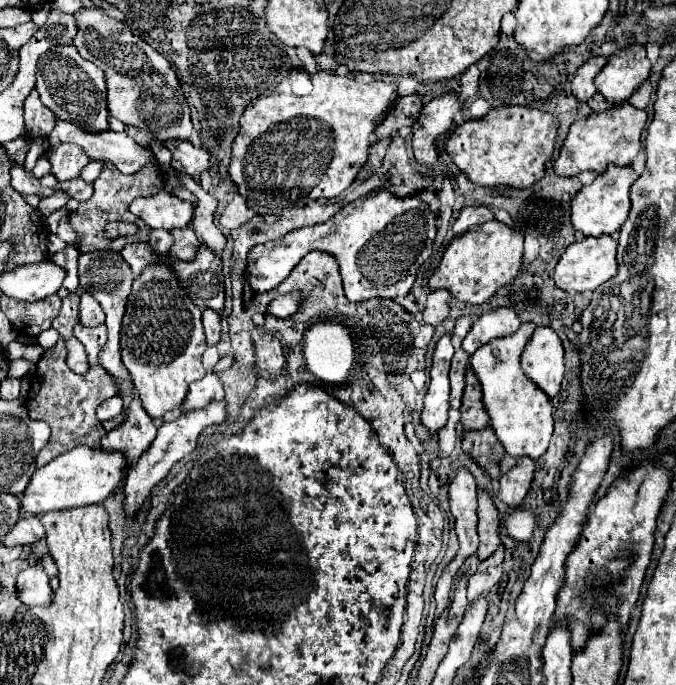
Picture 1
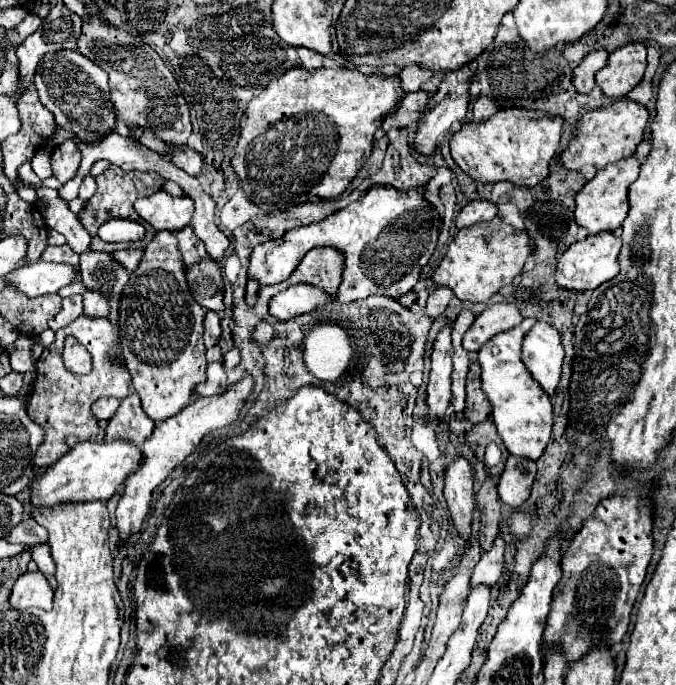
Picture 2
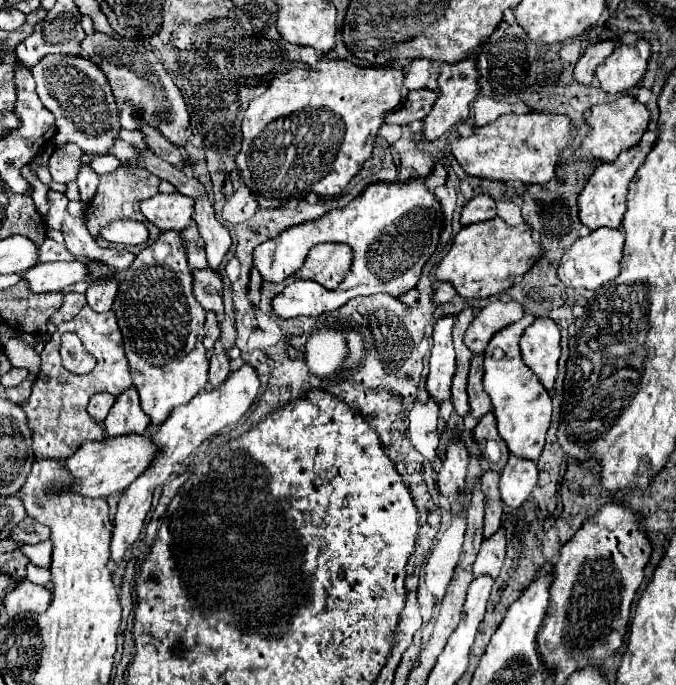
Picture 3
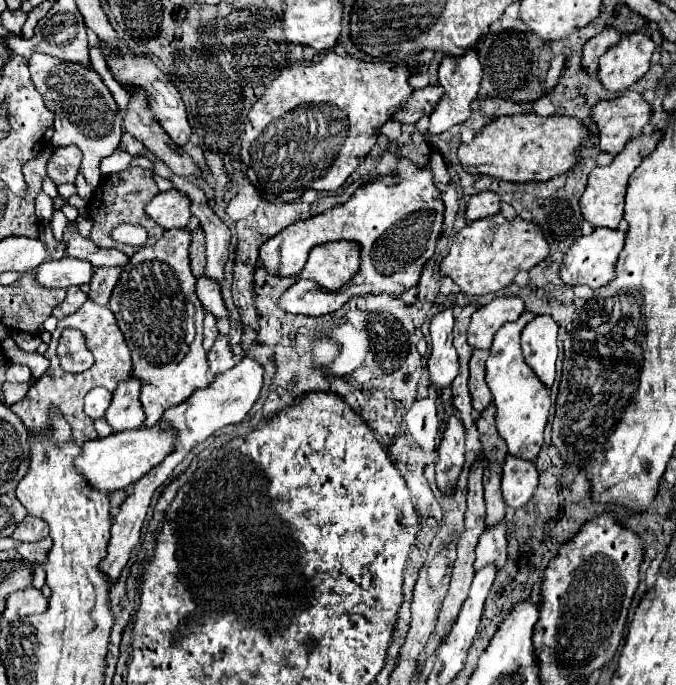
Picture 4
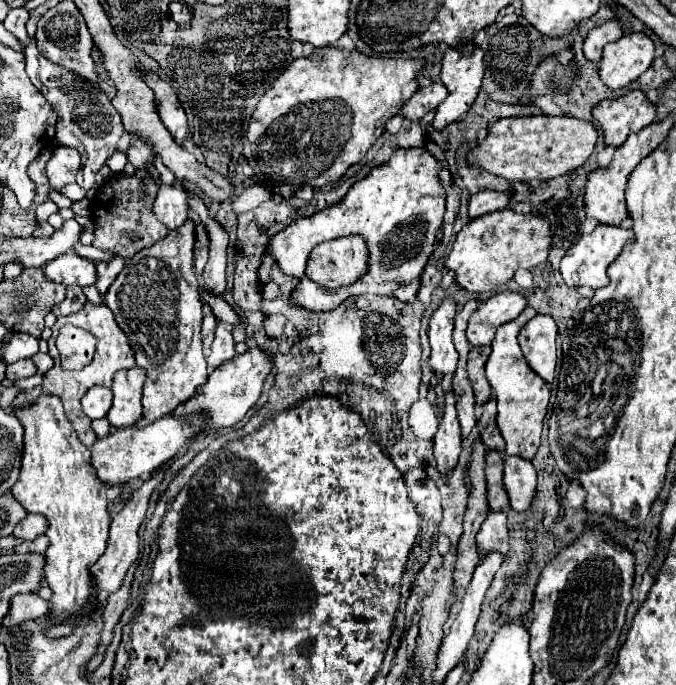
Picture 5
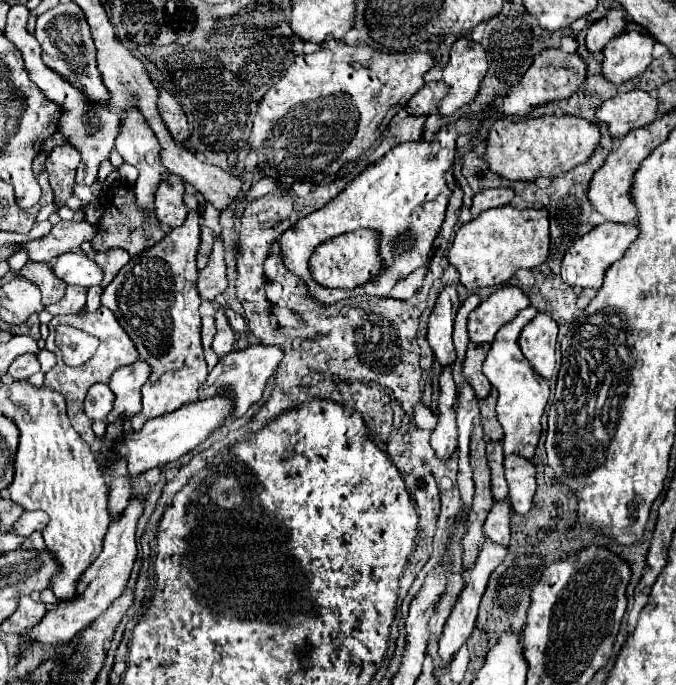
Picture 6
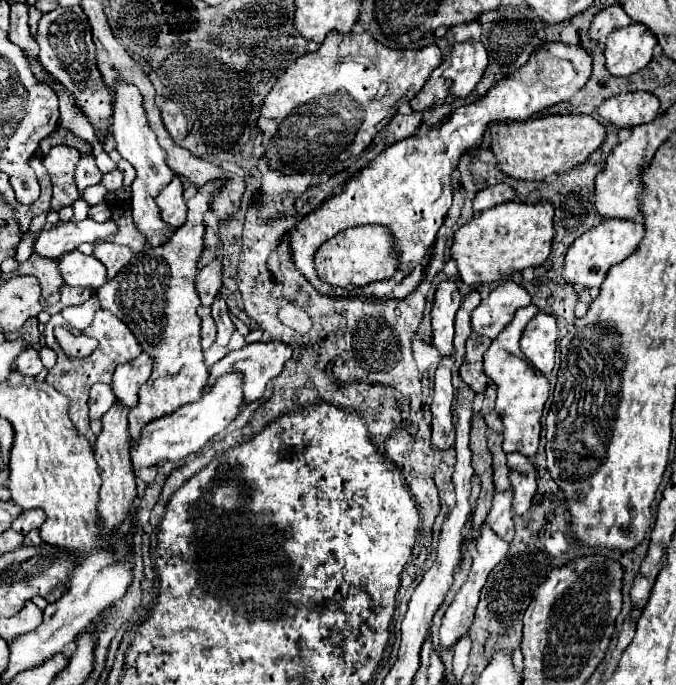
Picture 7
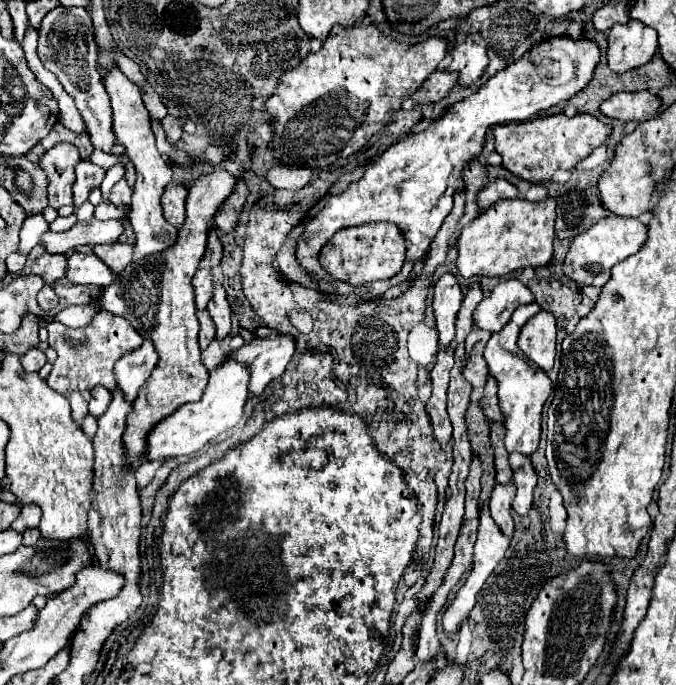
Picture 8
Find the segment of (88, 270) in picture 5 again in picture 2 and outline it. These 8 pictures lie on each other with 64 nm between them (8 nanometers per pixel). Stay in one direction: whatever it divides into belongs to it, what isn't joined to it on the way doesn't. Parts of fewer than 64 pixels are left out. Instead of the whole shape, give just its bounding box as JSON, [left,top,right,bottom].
[6,262,78,296]

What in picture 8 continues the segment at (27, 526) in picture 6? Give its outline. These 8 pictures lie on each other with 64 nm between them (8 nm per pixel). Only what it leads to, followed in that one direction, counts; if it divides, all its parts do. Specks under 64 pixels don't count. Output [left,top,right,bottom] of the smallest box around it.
[12,504,42,532]

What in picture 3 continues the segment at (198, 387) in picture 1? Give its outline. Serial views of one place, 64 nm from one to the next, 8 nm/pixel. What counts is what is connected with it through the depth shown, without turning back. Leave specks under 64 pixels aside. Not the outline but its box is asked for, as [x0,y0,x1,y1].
[206,350,230,390]

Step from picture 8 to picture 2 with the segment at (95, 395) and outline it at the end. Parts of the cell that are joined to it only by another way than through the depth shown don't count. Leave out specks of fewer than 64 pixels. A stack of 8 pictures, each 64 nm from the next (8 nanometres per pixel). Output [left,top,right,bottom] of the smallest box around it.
[92,398,120,420]

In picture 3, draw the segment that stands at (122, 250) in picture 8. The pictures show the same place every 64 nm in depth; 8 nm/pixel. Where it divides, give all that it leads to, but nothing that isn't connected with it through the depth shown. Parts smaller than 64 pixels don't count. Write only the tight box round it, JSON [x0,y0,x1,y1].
[86,280,118,312]

